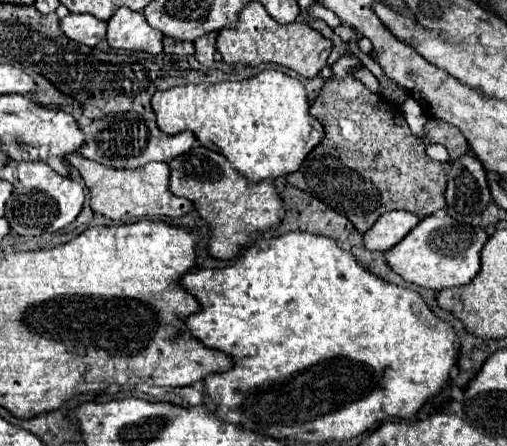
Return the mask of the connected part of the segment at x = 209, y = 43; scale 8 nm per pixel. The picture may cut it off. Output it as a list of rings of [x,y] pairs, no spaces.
[[[208,33],[206,37],[200,37],[198,41],[194,41],[194,45],[196,45],[196,59],[206,69],[210,69],[212,63],[216,61],[216,37],[218,37],[218,33]]]

